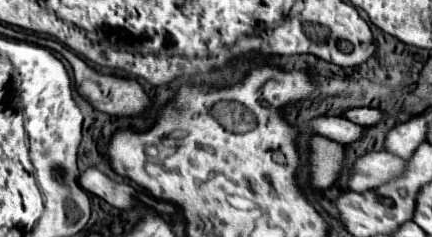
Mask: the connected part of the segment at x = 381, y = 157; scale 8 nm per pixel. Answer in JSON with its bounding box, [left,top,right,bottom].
[348,151,404,191]

